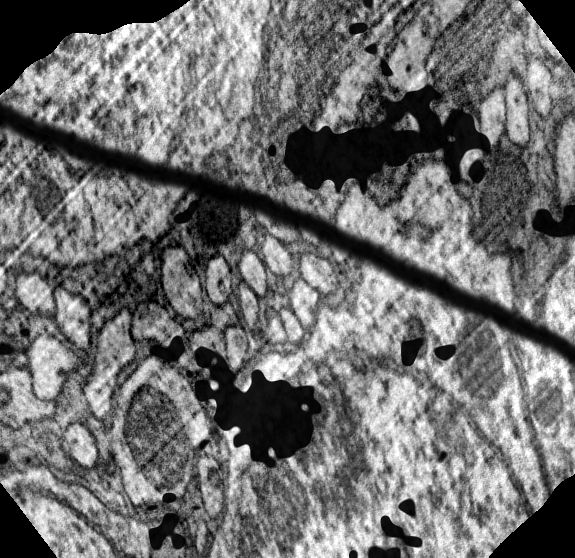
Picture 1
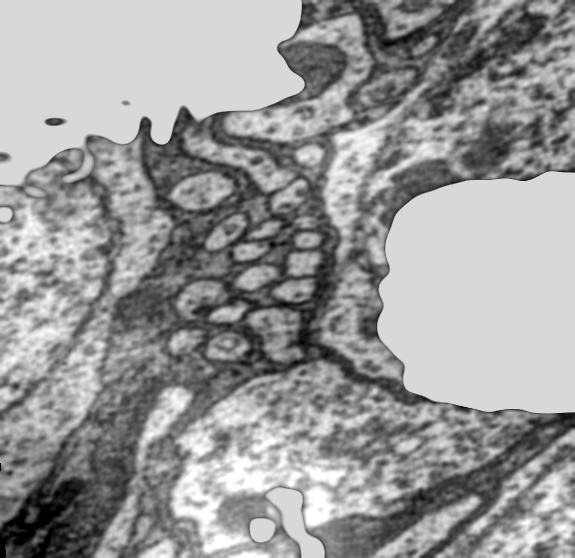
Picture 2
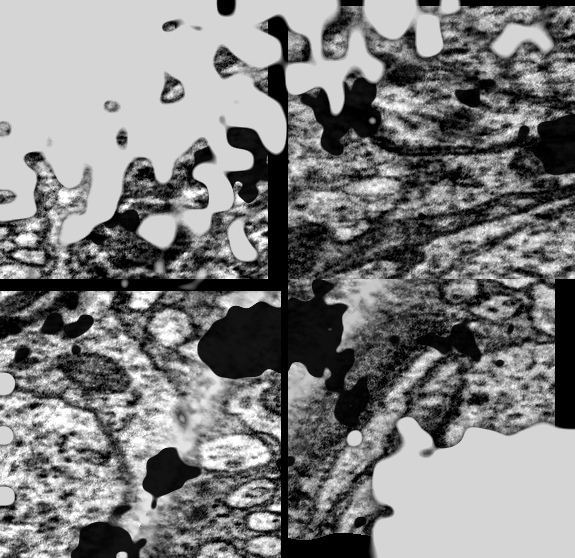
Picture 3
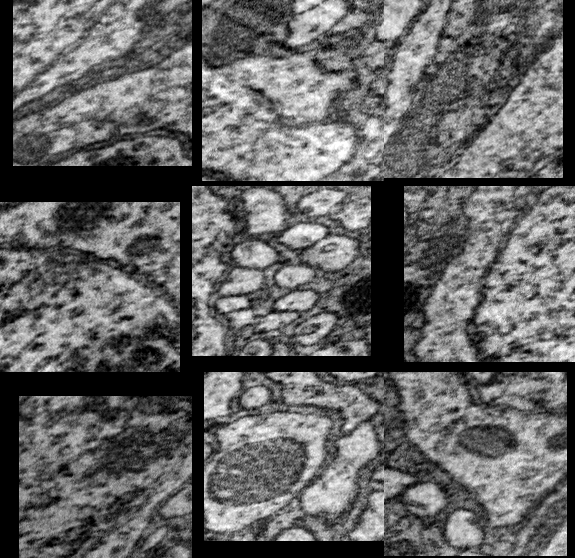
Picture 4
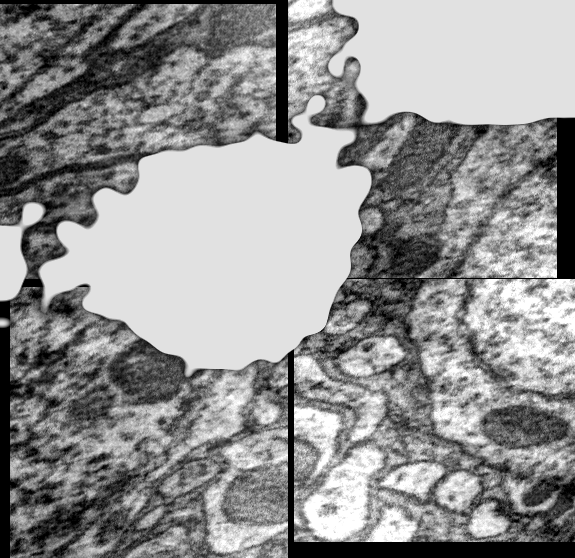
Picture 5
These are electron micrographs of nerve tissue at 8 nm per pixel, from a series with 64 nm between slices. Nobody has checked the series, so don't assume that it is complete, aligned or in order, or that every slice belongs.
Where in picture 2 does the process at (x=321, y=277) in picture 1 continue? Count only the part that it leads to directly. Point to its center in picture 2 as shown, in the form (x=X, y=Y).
(x=294, y=290)

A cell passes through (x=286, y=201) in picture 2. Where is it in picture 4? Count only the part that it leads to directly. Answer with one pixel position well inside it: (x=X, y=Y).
(x=255, y=351)

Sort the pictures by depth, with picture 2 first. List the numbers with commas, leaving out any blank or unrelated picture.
2, 5, 3, 4, 1

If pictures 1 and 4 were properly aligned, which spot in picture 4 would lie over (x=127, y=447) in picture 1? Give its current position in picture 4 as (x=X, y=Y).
(x=259, y=503)

